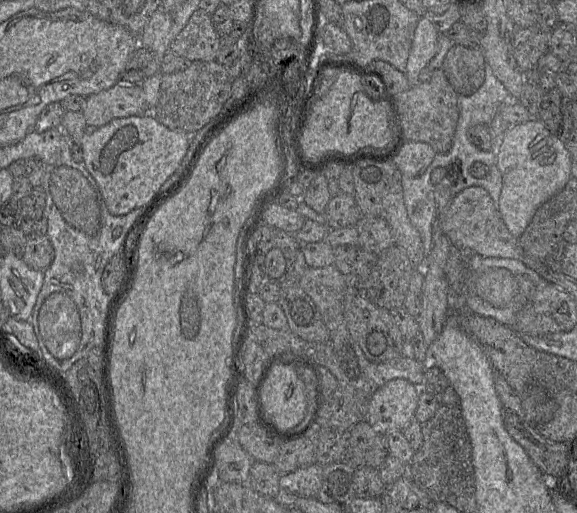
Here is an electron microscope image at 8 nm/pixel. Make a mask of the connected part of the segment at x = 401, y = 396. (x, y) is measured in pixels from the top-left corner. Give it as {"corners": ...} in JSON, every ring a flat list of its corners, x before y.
{"corners":[[406,379,388,381,371,394,367,422,381,434,403,430,415,420,420,392]]}

